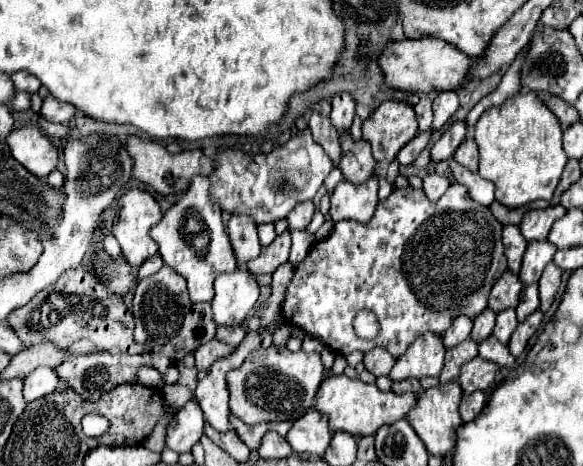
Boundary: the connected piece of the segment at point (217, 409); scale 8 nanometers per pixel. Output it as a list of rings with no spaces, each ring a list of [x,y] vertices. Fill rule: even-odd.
[[[252,314],[250,320],[248,320],[248,334],[246,334],[246,340],[240,344],[240,348],[226,356],[226,358],[220,358],[216,360],[206,378],[198,382],[196,386],[196,400],[206,416],[206,420],[218,430],[218,432],[224,432],[228,430],[228,414],[230,414],[230,408],[228,408],[228,388],[226,388],[226,374],[234,368],[238,368],[246,356],[260,346],[260,336],[256,334],[260,326],[260,320],[258,320],[258,314]]]

